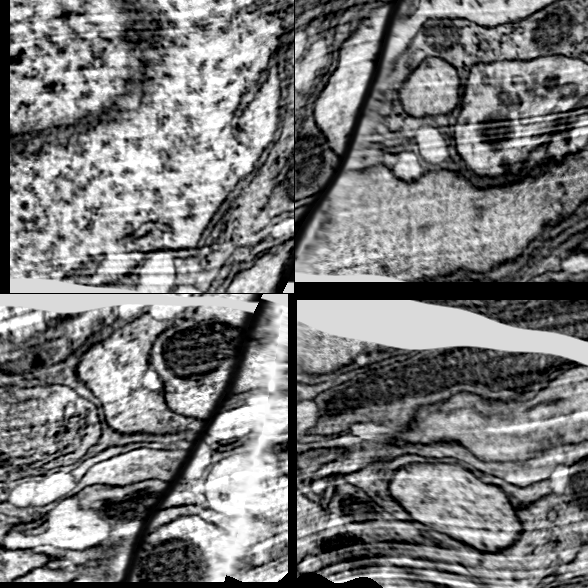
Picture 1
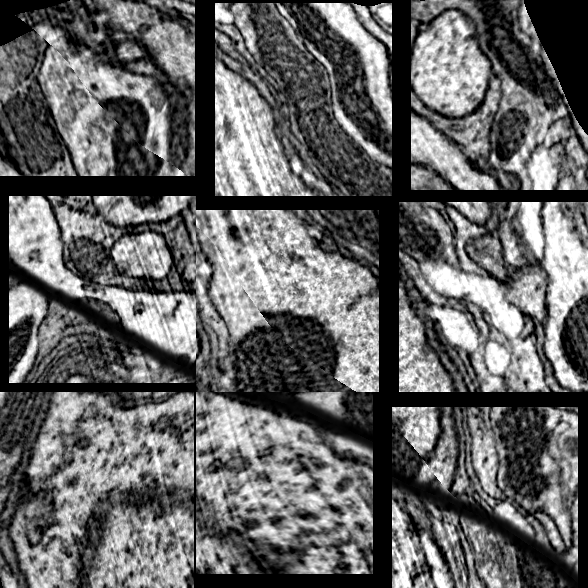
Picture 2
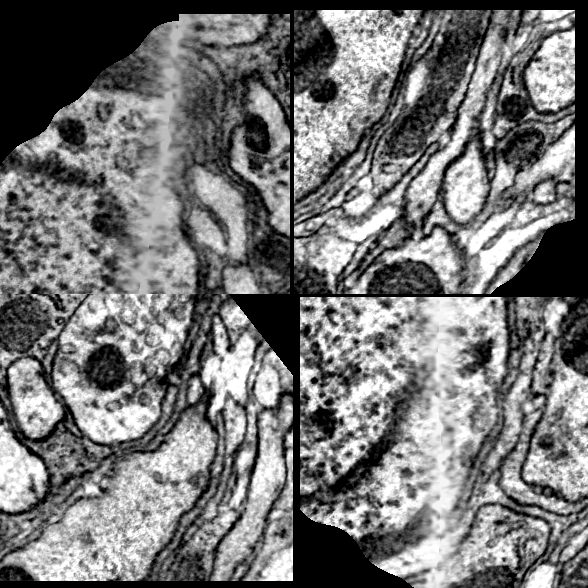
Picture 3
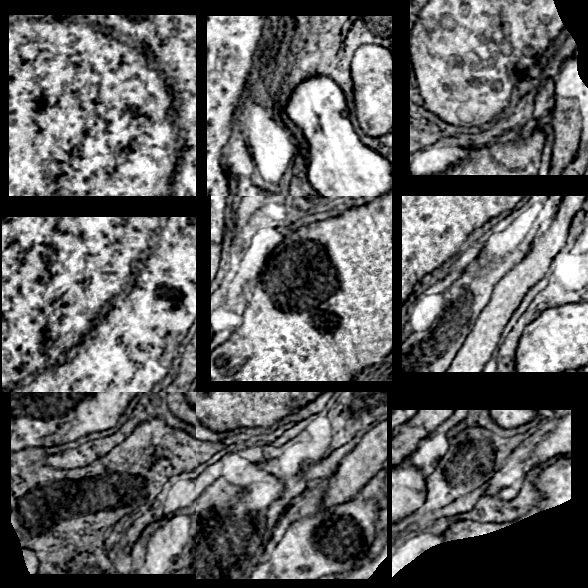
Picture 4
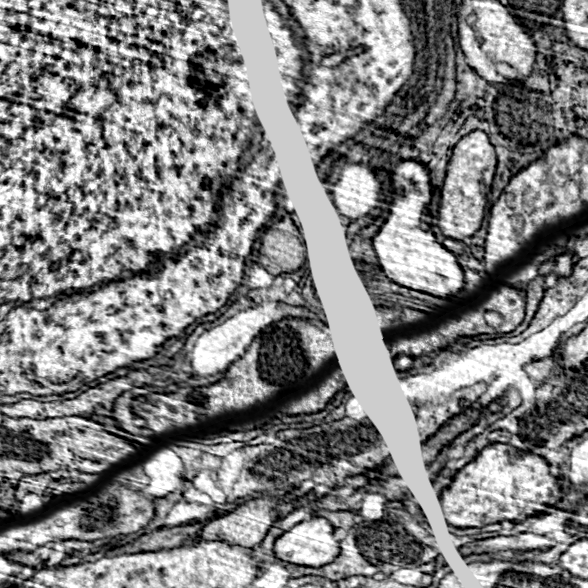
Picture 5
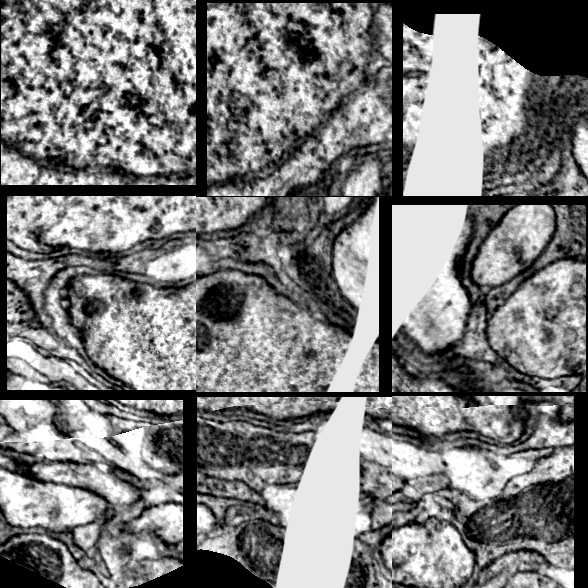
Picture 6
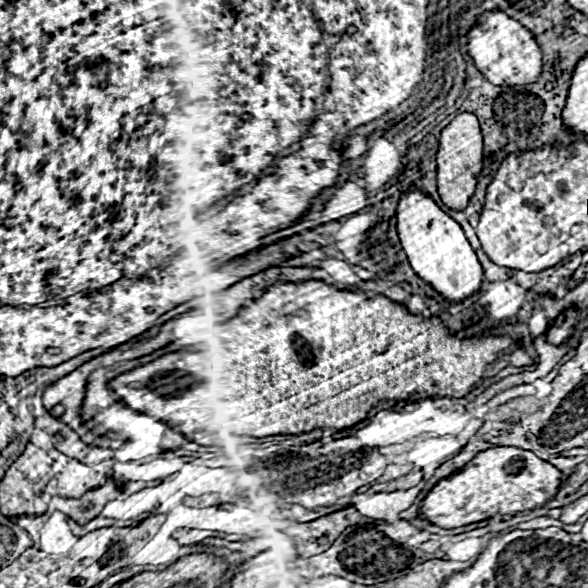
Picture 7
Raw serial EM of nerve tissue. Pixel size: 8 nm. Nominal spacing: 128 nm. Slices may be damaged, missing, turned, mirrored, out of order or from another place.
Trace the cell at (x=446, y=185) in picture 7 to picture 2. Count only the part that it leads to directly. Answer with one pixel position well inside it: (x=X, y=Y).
(x=144, y=255)

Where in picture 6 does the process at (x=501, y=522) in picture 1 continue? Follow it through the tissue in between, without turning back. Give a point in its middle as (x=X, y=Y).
(x=435, y=556)

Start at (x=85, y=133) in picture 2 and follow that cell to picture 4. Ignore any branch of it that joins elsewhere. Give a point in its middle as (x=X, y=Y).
(x=492, y=19)

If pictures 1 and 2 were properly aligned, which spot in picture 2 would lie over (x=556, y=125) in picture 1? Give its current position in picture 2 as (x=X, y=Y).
(x=89, y=69)

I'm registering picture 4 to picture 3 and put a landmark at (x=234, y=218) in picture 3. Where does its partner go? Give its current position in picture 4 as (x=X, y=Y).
(x=268, y=157)

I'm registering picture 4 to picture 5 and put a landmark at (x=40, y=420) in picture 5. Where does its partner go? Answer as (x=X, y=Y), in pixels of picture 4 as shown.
(x=108, y=455)

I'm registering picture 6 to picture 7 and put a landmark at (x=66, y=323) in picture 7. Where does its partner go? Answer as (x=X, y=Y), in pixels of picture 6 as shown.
(x=61, y=210)

